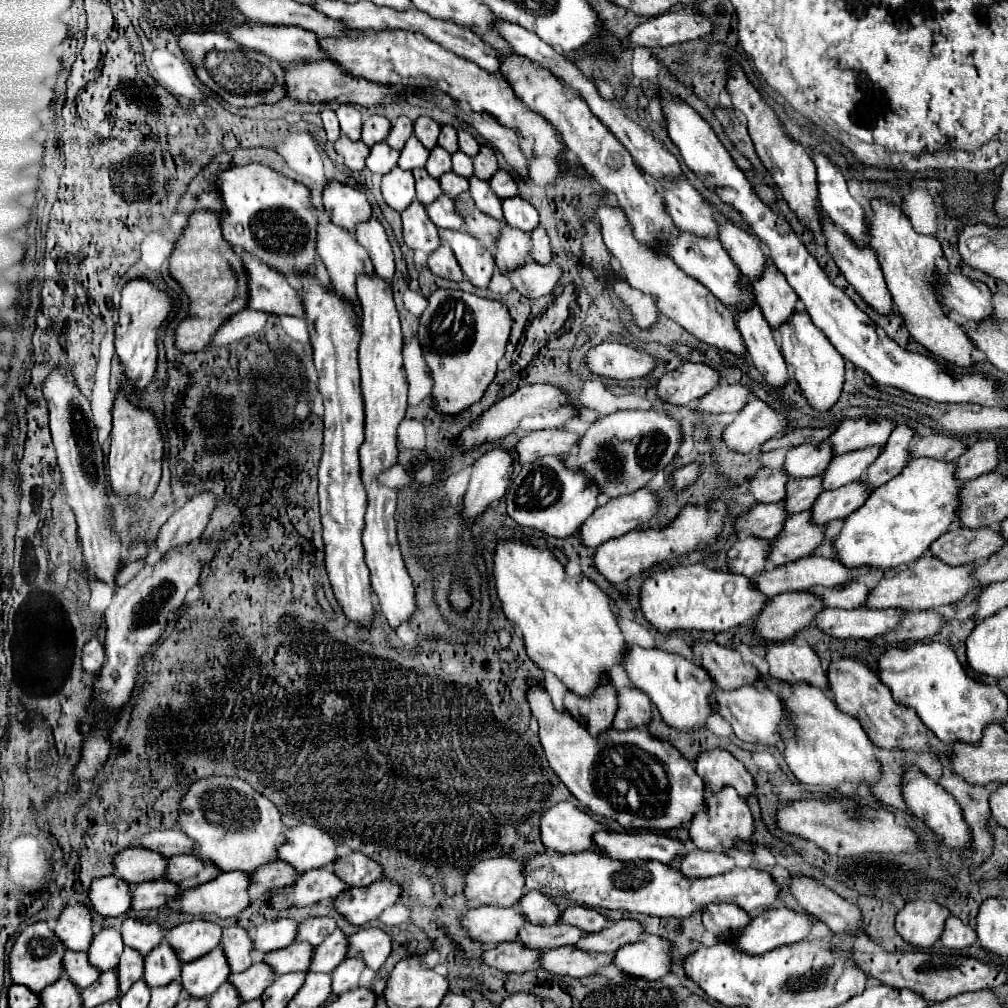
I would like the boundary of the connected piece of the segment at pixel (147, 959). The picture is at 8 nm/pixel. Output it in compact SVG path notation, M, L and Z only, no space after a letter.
M162 941L148 955L144 955L144 981L148 987L162 987L180 977L180 961L172 947Z

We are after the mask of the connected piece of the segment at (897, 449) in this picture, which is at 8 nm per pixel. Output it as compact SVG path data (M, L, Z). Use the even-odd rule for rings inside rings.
M898 425L892 431L886 445L880 449L880 455L876 457L874 463L868 465L864 473L864 485L868 489L880 487L882 483L890 481L904 469L908 461L908 445L912 439L914 439L914 431L906 425Z

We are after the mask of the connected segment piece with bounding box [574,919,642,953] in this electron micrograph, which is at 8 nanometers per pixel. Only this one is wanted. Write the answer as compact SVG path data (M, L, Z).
M620 919L616 923L610 923L604 931L588 933L580 943L574 947L584 951L596 951L596 953L616 953L622 945L634 943L642 937L642 925L634 919Z

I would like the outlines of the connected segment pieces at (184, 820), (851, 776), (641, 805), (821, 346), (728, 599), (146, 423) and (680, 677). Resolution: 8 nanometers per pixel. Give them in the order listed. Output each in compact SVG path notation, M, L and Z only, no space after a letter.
M214 775L194 781L180 797L176 823L194 841L194 851L202 863L212 863L220 871L252 871L276 859L276 849L284 843L280 813L272 801L254 791L240 777Z
M780 683L780 687L780 695L796 725L794 737L786 737L792 741L786 741L784 757L800 783L838 789L842 783L872 787L880 781L882 765L874 753L874 743L852 715L842 713L830 695L808 683L800 683L796 687Z
M540 685L530 689L528 703L540 723L540 743L550 767L594 815L614 819L624 829L670 831L690 823L696 813L706 811L704 781L696 775L694 763L684 759L668 741L656 739L644 729L610 729L600 737L592 737L570 713L556 711L550 695Z
M796 311L788 323L778 329L780 347L786 363L794 371L794 379L800 385L802 395L808 399L810 407L818 413L830 411L842 395L844 385L844 357L824 339L824 333L808 319L806 311Z
M704 563L676 565L656 569L640 585L640 607L644 619L662 635L672 631L712 631L722 633L738 625L750 623L766 605L764 597L750 579L730 571L714 571Z
M124 395L116 399L114 405L114 427L110 435L110 455L108 455L108 479L110 487L118 497L140 495L144 499L152 499L162 471L162 451L164 441L160 437L160 425L152 411L136 409L126 401Z
M632 645L626 657L628 659L624 663L624 669L630 681L650 697L650 701L656 705L662 719L670 727L680 729L684 733L700 731L706 727L706 719L712 713L710 695L716 683L708 675L708 671L704 671L702 665L696 665L686 657L672 655L662 649L644 649L638 645Z

